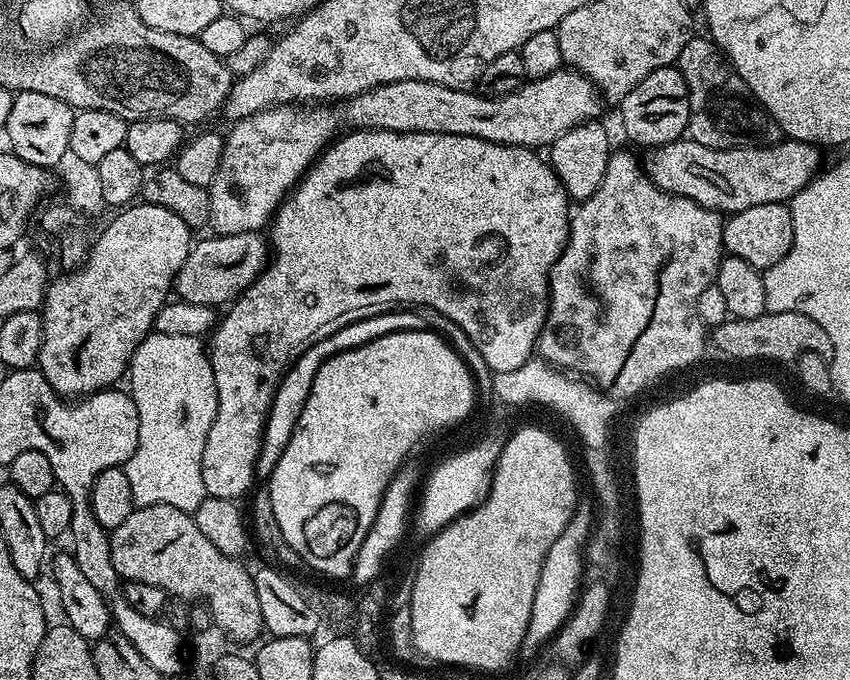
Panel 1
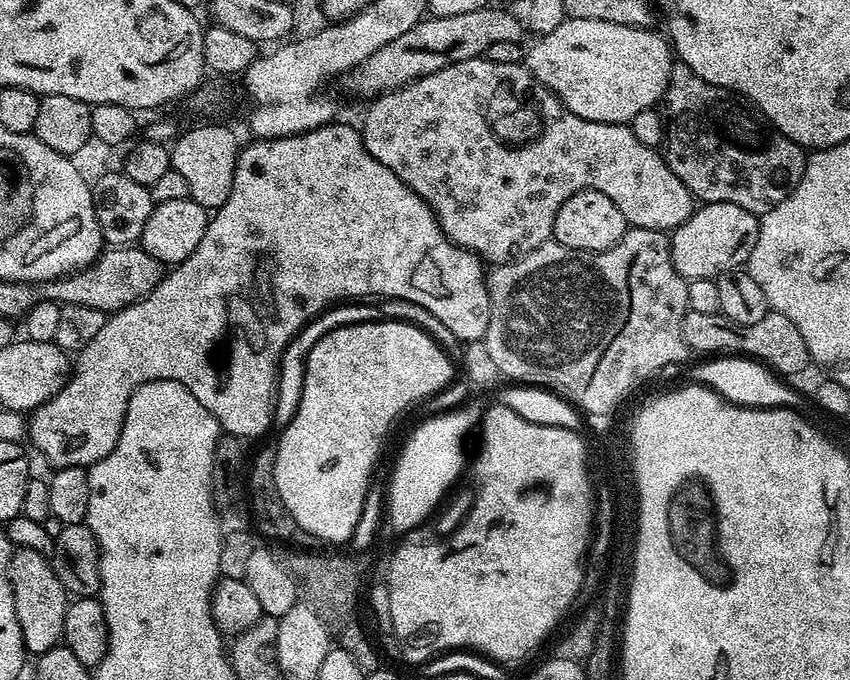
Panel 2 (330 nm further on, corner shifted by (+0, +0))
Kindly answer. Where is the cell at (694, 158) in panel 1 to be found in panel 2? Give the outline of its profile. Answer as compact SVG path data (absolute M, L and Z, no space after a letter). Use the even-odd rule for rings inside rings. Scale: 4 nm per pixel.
M475 56L462 62L448 64L444 68L434 70L434 74L426 74L417 80L411 80L403 84L393 92L384 92L381 96L371 101L368 113L362 123L362 135L364 145L369 154L382 166L386 166L408 188L414 190L414 194L422 197L432 208L436 215L436 221L451 240L458 246L470 250L481 261L489 265L508 264L520 256L530 254L538 246L547 244L552 239L554 230L554 218L558 218L558 210L562 210L562 202L570 198L576 192L589 188L598 190L622 210L622 214L628 219L629 225L634 228L645 228L655 232L671 233L673 228L682 226L686 218L690 218L694 211L694 197L692 191L670 170L663 155L657 149L650 146L642 146L638 138L634 138L631 127L628 124L607 124L606 122L590 122L586 118L578 118L566 105L557 98L556 93L550 91L545 84L539 84L534 74L523 63L511 64L510 62L490 62L484 56Z

